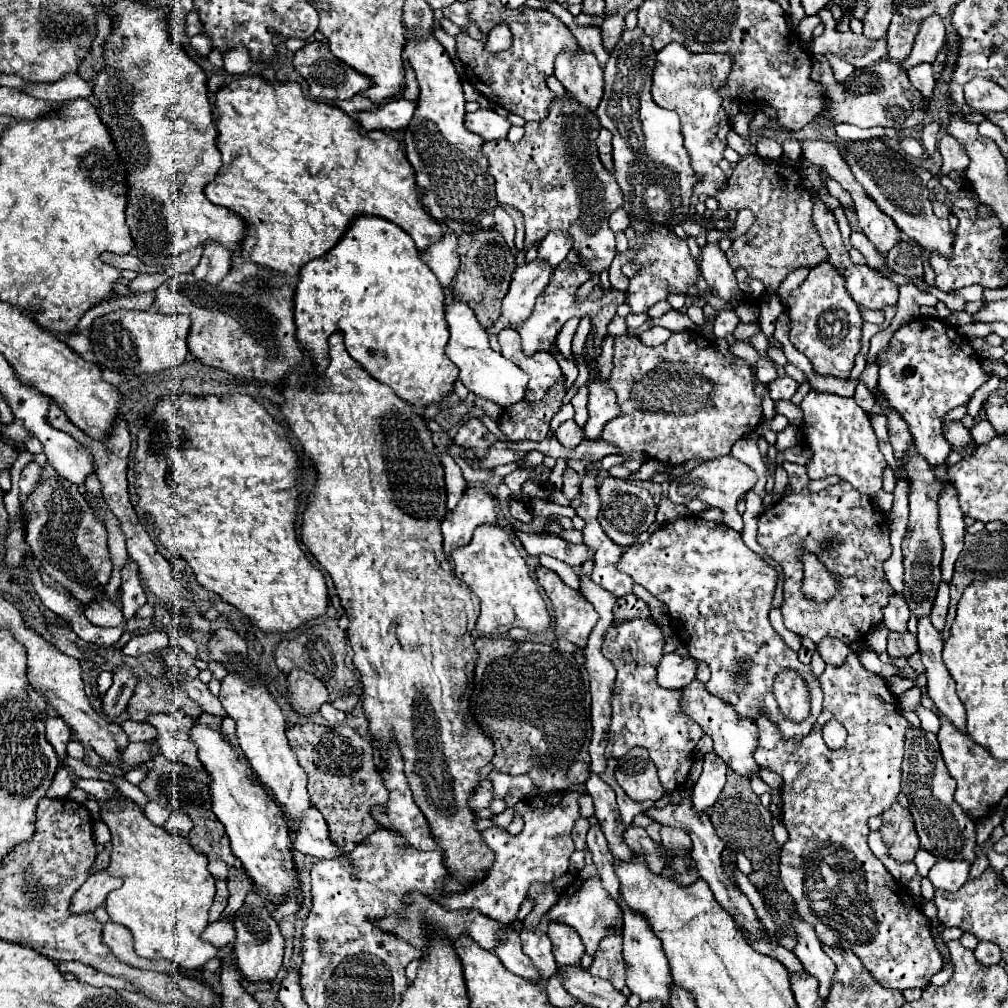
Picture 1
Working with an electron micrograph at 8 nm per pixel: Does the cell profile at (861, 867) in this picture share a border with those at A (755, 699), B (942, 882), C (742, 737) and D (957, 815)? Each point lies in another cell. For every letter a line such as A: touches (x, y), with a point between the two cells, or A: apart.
A: touches (817, 716)
B: apart
C: touches (756, 746)
D: touches (902, 757)

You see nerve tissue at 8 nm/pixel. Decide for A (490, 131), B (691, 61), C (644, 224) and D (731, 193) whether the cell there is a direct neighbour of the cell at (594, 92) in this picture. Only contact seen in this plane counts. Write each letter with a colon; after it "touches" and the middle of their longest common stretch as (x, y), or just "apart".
A: apart
B: apart
C: touches (602, 89)
D: apart

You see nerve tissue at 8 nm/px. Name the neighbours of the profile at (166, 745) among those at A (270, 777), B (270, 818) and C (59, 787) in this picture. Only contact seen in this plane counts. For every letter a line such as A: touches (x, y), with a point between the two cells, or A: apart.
A: apart
B: touches (194, 744)
C: apart

